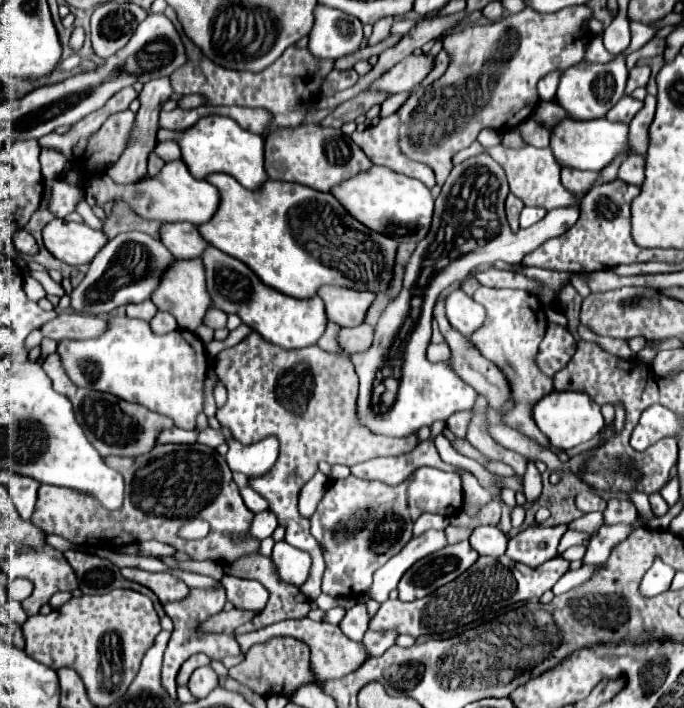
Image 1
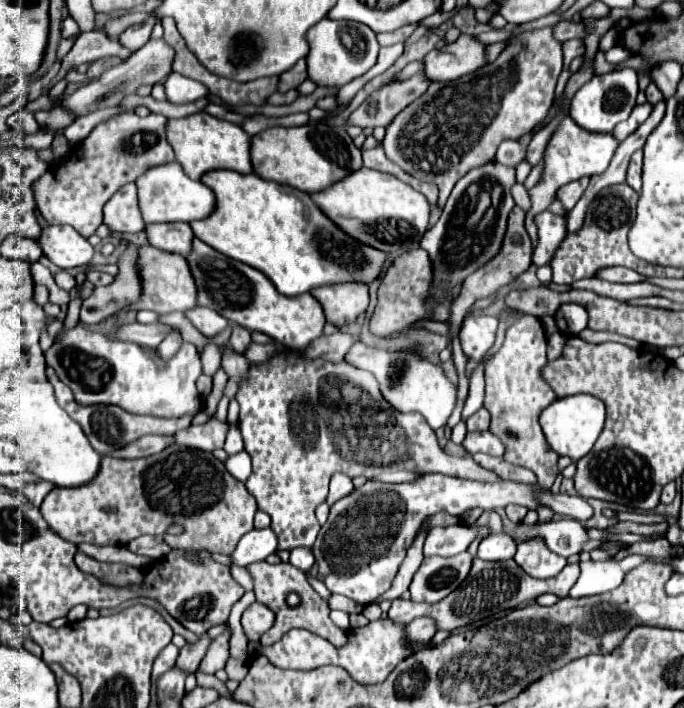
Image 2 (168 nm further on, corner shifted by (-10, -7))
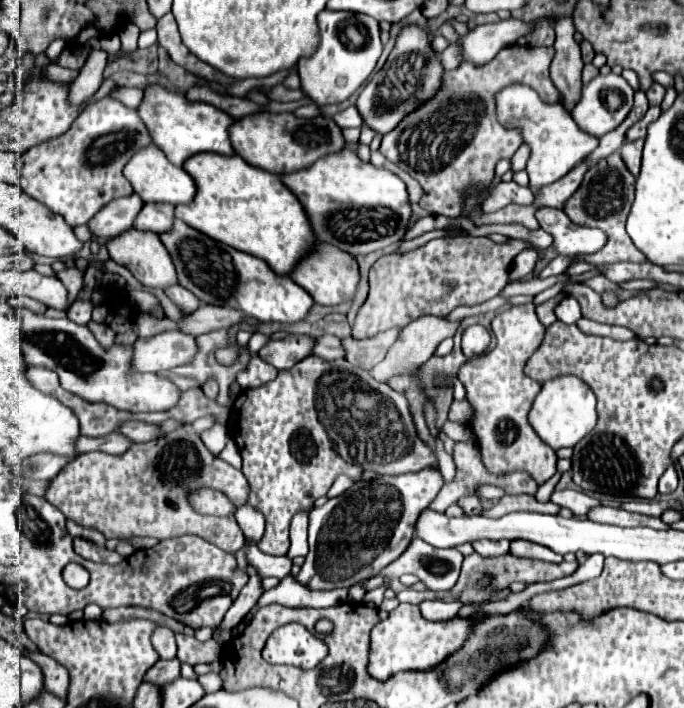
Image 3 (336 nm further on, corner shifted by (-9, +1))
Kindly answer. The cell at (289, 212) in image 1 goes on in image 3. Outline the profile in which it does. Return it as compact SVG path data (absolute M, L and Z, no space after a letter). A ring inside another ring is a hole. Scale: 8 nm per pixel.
M194 154L194 160L182 164L198 188L190 204L174 206L174 216L206 236L228 244L246 254L262 258L274 272L290 274L296 262L312 248L314 234L308 216L296 196L282 184L280 176L262 172L246 164L240 156Z

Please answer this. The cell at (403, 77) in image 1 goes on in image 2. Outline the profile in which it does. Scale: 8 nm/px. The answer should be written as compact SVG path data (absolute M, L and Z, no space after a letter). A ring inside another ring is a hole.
M461 34L457 42L431 50L423 58L423 76L429 82L449 82L485 66L485 46L475 36Z

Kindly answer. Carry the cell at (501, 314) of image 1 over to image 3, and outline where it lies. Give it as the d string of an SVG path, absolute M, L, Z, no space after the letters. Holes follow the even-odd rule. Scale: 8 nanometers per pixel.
M524 304L500 312L492 320L492 332L496 336L496 348L486 356L468 360L458 370L458 378L466 388L466 400L474 408L474 420L470 420L468 426L490 474L506 476L510 472L524 470L538 484L544 484L556 474L558 458L528 422L528 410L540 392L540 384L522 372L526 360L542 344L544 326L534 312L534 304Z

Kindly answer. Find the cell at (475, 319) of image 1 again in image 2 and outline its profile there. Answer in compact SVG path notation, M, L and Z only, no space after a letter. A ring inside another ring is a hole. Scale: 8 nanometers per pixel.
M469 314L463 320L459 340L461 340L463 352L473 362L479 362L491 350L491 346L495 344L497 326L499 326L499 320L495 316L485 316L485 314L481 316Z

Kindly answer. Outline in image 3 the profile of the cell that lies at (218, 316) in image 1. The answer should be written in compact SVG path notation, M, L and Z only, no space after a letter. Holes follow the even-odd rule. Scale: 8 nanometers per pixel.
M174 284L170 288L164 288L166 296L176 302L184 312L194 312L200 306L200 300L196 296L192 296L192 292L188 292L186 288L182 288L180 284Z

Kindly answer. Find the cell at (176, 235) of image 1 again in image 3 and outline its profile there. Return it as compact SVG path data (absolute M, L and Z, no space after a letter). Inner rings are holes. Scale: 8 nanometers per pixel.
M144 204L142 212L138 212L138 216L134 218L134 228L162 234L172 228L172 220L174 220L172 204Z

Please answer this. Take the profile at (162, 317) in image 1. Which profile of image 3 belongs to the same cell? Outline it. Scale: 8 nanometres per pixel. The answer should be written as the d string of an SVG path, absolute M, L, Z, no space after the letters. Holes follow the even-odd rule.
M170 330L160 332L152 338L138 338L134 342L132 356L132 372L166 372L182 364L190 364L194 360L194 352L198 352L198 344L194 336L186 336L184 332Z

